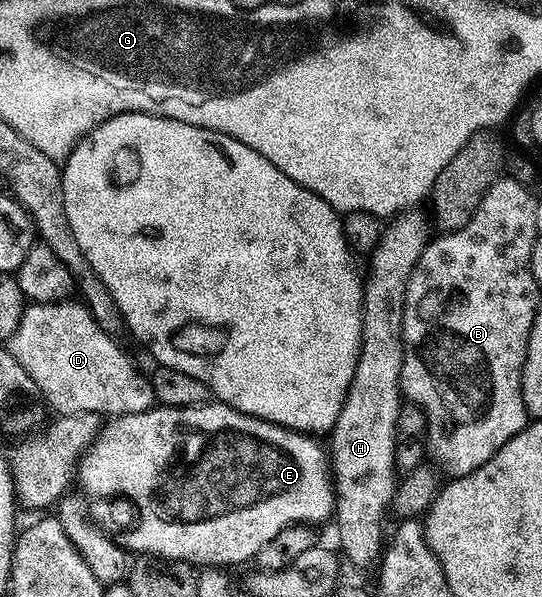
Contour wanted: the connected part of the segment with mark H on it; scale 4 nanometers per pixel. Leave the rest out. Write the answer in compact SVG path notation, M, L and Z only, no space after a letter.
M414 207L409 211L403 211L393 218L383 228L382 238L379 239L378 245L374 248L374 252L369 254L368 261L370 261L370 274L365 274L364 284L362 286L362 350L358 356L358 362L356 363L356 371L354 372L354 378L352 383L348 387L348 395L344 399L344 407L340 411L340 415L336 419L334 428L330 430L328 434L328 440L330 440L330 449L328 445L328 465L332 470L332 488L334 496L336 498L336 518L338 517L338 541L342 544L340 553L343 558L346 557L354 565L370 565L379 560L384 552L384 537L382 541L382 515L387 513L388 508L391 506L394 490L396 488L396 462L394 459L394 447L398 439L400 432L400 426L398 426L398 412L401 411L402 405L404 406L404 398L400 392L400 382L402 379L402 316L404 315L404 299L406 298L406 284L408 279L412 275L412 271L416 267L416 263L420 259L420 255L426 250L426 246L430 244L432 240L432 232L430 233L430 225L432 229L432 221L429 216L426 217L421 213L421 208Z

